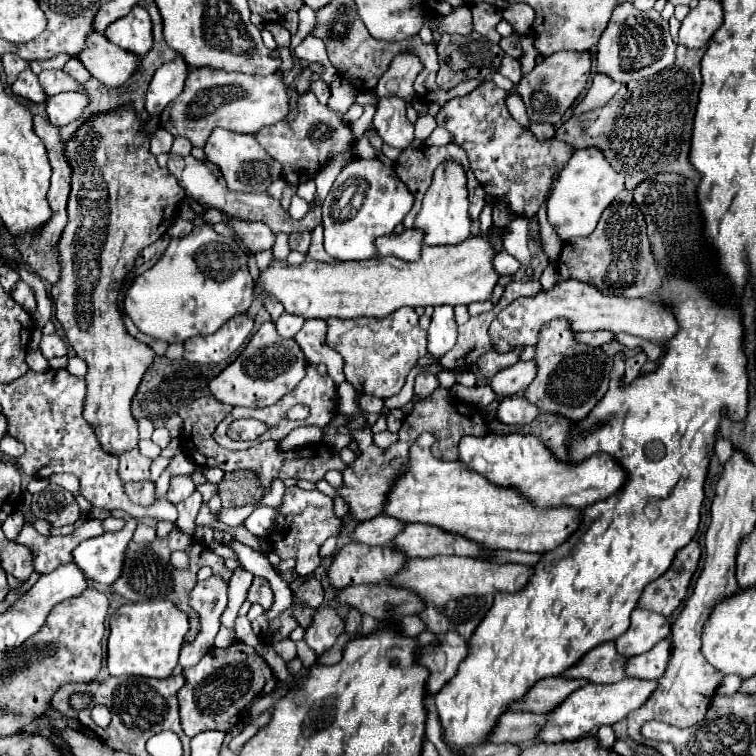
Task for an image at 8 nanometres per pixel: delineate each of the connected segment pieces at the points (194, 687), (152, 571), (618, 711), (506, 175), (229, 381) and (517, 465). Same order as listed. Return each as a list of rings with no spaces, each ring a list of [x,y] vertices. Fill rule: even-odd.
[[[235,641],[223,649],[213,647],[197,665],[183,669],[183,675],[187,681],[177,693],[177,697],[181,711],[181,727],[187,737],[195,737],[197,733],[209,729],[225,733],[231,731],[239,721],[249,715],[251,705],[263,697],[265,685],[273,685],[271,667],[265,663],[265,659],[257,653],[255,647],[249,647],[241,641]]]
[[[173,529],[167,537],[163,539],[155,539],[151,545],[139,545],[135,541],[129,543],[129,549],[127,549],[127,559],[125,559],[125,569],[121,573],[121,577],[111,585],[111,589],[119,595],[123,595],[125,599],[129,601],[149,601],[149,599],[159,599],[159,597],[167,597],[171,599],[181,611],[185,611],[189,615],[189,633],[187,633],[187,641],[193,641],[201,629],[201,623],[199,623],[199,617],[197,617],[197,611],[193,607],[189,607],[189,593],[193,589],[193,585],[197,583],[197,571],[203,567],[203,565],[209,565],[213,569],[215,575],[219,575],[221,579],[229,581],[233,571],[229,571],[225,565],[223,565],[223,559],[217,557],[209,547],[201,545],[199,541],[195,541],[193,537],[185,535],[185,533],[179,533],[177,529]],[[173,551],[185,551],[191,559],[191,565],[187,571],[177,571],[177,569],[171,569],[171,563],[169,563],[169,557]]]
[[[625,677],[625,681],[619,683],[589,683],[583,689],[577,689],[563,701],[563,705],[557,707],[557,711],[549,713],[549,725],[541,731],[539,739],[545,743],[561,743],[561,741],[577,741],[583,737],[589,737],[597,733],[603,725],[615,725],[623,721],[633,709],[639,709],[645,705],[645,701],[651,697],[653,689],[657,689],[657,681],[645,681],[637,677]]]
[[[489,79],[469,95],[446,102],[435,119],[437,125],[445,127],[453,135],[453,141],[467,151],[471,171],[481,181],[487,195],[495,199],[507,195],[507,201],[515,215],[533,217],[545,201],[553,173],[565,167],[575,149],[559,139],[537,141],[533,133],[525,131],[509,113],[505,105],[507,95],[507,91],[499,89]]]
[[[265,321],[259,331],[251,337],[243,353],[227,365],[215,379],[209,381],[209,391],[217,401],[243,407],[267,407],[277,403],[285,393],[289,393],[303,377],[305,361],[301,359],[301,349],[293,339],[277,337],[275,325]]]
[[[489,433],[485,437],[465,435],[459,441],[459,459],[471,471],[487,477],[495,485],[517,487],[537,507],[569,505],[583,509],[619,493],[627,481],[625,469],[607,453],[591,455],[579,463],[557,461],[553,453],[549,453],[549,449],[541,445],[541,437],[529,437],[521,433]]]

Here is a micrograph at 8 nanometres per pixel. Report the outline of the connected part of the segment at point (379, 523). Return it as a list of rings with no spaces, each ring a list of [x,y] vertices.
[[[379,515],[373,517],[371,521],[359,523],[351,537],[365,545],[389,545],[399,533],[403,533],[403,527],[405,527],[403,521],[397,521],[395,517],[389,515]]]

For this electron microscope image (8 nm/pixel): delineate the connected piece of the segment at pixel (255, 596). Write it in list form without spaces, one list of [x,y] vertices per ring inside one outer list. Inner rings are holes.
[[[255,577],[253,579],[253,585],[249,587],[249,593],[247,593],[247,599],[251,603],[259,603],[265,611],[271,607],[273,603],[273,591],[271,591],[271,585],[269,581],[261,579],[261,577]]]

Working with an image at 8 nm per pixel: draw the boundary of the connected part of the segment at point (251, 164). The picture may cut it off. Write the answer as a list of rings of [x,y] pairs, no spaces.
[[[215,129],[203,147],[205,159],[221,169],[221,175],[233,191],[265,191],[275,179],[281,179],[281,165],[271,159],[265,149],[259,147],[255,135],[243,135],[235,131]]]

